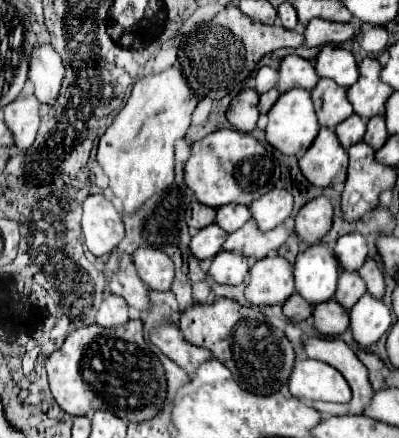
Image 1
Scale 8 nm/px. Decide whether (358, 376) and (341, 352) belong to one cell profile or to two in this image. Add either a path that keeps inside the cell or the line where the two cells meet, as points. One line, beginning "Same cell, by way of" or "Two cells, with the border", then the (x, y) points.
Same cell, by way of (348, 365)

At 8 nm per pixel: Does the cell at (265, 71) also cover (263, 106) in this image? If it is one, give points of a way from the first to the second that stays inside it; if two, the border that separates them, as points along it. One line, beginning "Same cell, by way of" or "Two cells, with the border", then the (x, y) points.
Two cells, with the border (259, 95), (262, 95), (264, 92), (268, 92), (268, 90), (277, 88)

